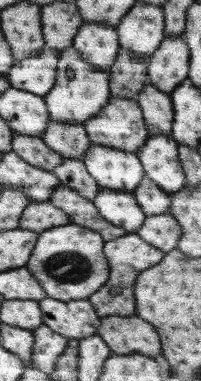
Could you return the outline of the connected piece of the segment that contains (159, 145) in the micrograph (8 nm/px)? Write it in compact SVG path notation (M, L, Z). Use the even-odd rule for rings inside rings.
M166 134L150 135L145 146L136 150L145 169L145 176L168 194L178 193L185 186L178 142Z

